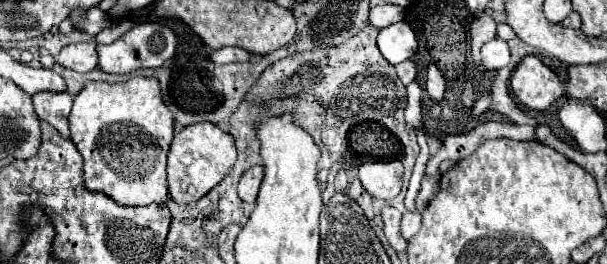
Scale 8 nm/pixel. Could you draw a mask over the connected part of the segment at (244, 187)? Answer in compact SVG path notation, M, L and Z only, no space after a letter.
M263 166L249 168L239 180L239 188L237 188L239 198L249 204L255 204L255 198L257 198L259 186L261 186L261 178L263 178Z

